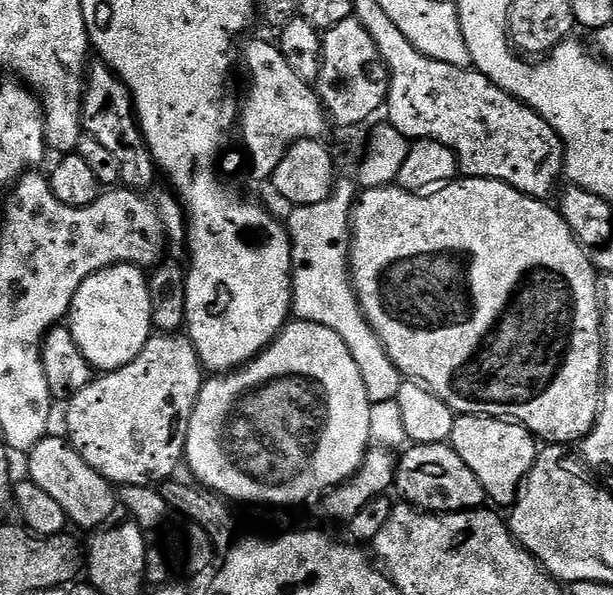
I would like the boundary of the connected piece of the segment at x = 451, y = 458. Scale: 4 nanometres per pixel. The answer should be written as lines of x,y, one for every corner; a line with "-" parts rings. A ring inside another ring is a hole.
448,443
409,446
409,451
399,456
396,464
395,490
400,490
399,498
405,503
419,507
429,513
451,513
454,511
474,511
483,508
486,496
478,477
470,473
470,465
458,457
458,453

